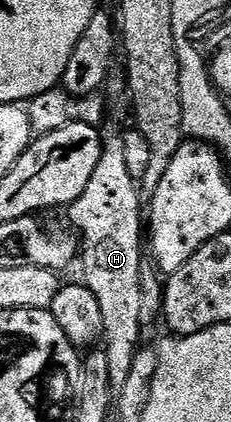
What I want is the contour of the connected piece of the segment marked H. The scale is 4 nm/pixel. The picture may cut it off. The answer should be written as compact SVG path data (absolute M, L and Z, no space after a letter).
M106 140L101 150L99 167L95 167L95 175L87 182L83 195L75 199L68 206L69 221L78 229L79 234L79 266L85 272L83 284L89 288L92 295L99 301L100 314L103 315L103 352L107 381L114 390L120 391L131 375L135 355L142 348L141 332L143 326L139 315L141 313L141 245L143 249L143 205L141 209L142 190L139 188L138 178L131 175L127 169L127 155L125 154L124 140Z

